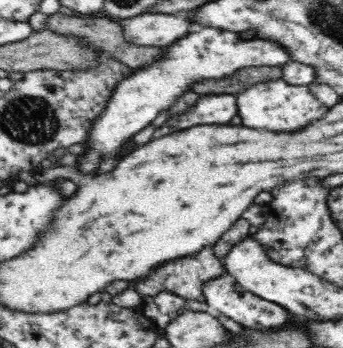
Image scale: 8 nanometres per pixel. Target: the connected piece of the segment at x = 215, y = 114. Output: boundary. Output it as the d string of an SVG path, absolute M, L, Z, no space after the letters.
M221 95L221 97L203 97L199 99L197 107L191 109L191 115L187 117L173 117L169 119L161 129L153 133L153 139L161 139L169 133L175 133L179 129L189 129L191 125L203 125L203 123L221 123L227 125L239 115L237 97L235 95Z

